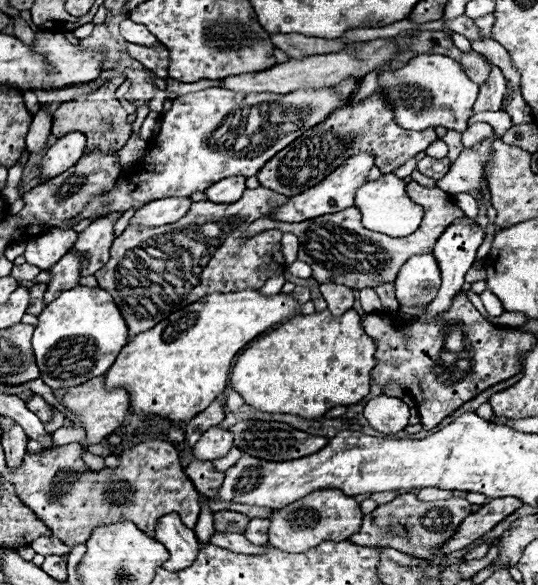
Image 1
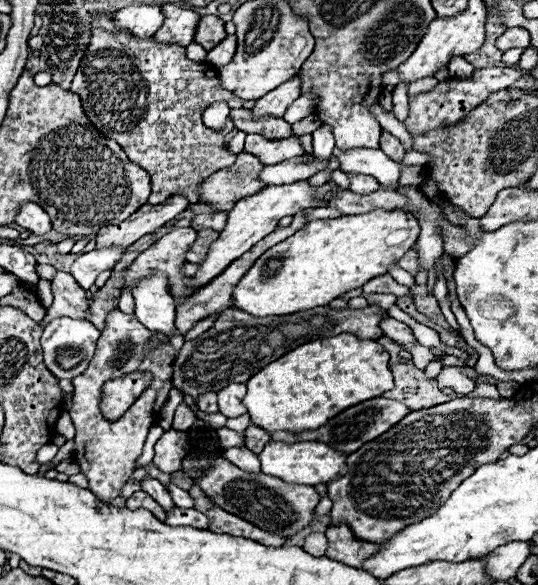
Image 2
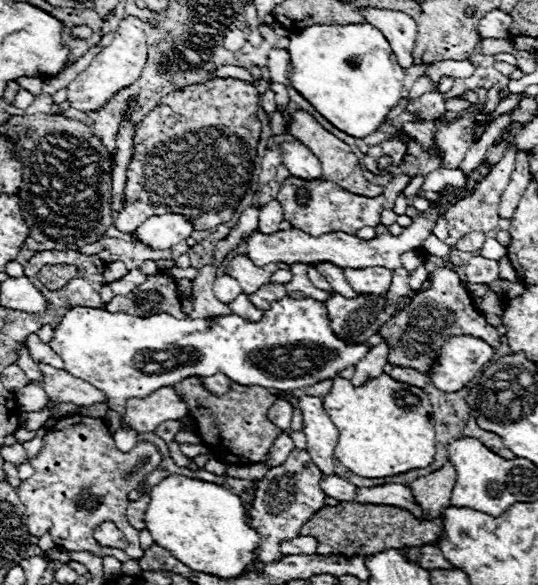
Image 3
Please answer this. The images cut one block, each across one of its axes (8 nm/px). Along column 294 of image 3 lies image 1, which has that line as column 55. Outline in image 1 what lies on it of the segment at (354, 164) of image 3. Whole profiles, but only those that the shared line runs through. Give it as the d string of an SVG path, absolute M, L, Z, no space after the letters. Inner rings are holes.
M114 78L114 80L106 82L102 88L98 88L96 92L88 94L84 100L60 104L60 108L52 114L52 134L56 138L60 138L68 132L82 132L86 136L86 154L94 152L94 148L102 148L102 150L98 150L102 154L120 150L132 134L132 124L128 124L128 120L126 120L128 112L120 106L118 100L114 100L114 92L122 82L124 82L124 78Z

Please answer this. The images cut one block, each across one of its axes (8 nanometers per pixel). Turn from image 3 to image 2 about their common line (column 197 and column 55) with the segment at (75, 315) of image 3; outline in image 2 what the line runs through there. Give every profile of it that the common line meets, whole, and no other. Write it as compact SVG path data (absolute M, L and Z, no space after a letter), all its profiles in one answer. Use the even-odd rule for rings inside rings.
M68 316L52 320L44 328L42 338L40 338L40 344L42 344L42 350L44 350L46 368L56 378L72 380L72 378L80 376L84 372L84 368L88 368L88 364L92 360L92 354L96 350L96 340L98 338L100 338L100 330L96 330L94 324L88 322L88 320L74 320L74 318L68 318Z

